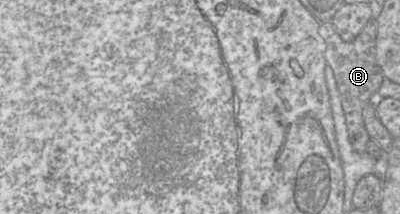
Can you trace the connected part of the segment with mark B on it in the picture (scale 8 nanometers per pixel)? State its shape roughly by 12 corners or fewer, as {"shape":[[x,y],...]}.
{"shape":[[377,20],[350,42],[320,23],[352,149],[367,152],[363,111],[384,79]]}

